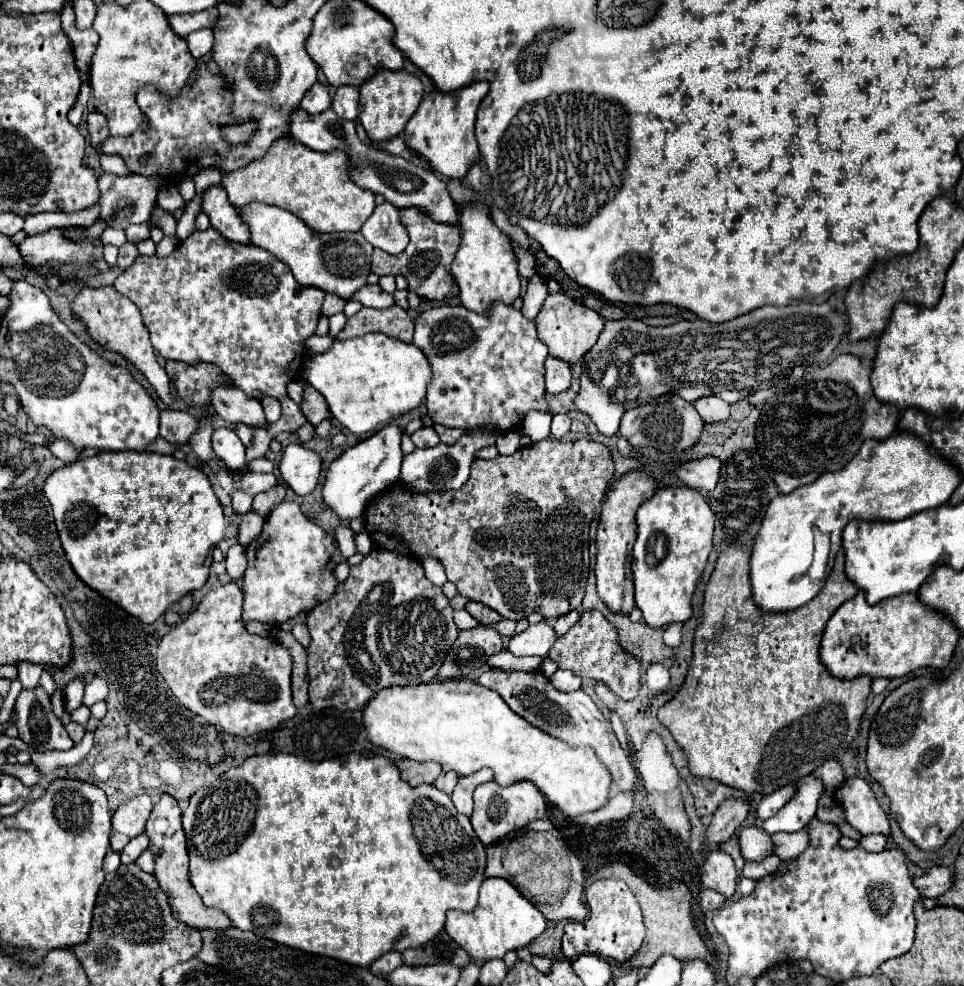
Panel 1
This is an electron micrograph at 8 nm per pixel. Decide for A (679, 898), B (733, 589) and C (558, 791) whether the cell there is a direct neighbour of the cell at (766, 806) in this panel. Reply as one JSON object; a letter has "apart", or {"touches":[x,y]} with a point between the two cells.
{"A":"apart","B":{"touches":[778,788]},"C":"apart"}

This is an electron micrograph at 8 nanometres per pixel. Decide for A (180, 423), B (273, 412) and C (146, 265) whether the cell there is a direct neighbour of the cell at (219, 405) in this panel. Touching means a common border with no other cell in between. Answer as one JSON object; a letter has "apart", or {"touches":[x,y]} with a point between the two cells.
{"A":"apart","B":{"touches":[263,409]},"C":{"touches":[244,392]}}

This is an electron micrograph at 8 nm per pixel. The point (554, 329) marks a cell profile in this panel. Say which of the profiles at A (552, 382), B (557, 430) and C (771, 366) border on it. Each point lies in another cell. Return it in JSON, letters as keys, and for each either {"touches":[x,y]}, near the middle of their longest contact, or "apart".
{"A":{"touches":[560,359]},"B":"apart","C":{"touches":[598,336]}}

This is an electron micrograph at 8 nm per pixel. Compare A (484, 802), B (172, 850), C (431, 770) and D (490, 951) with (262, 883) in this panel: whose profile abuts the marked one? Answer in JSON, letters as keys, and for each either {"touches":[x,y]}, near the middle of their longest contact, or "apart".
{"A":{"touches":[476,833]},"B":{"touches":[190,879]},"C":{"touches":[406,781]},"D":{"touches":[463,910]}}

